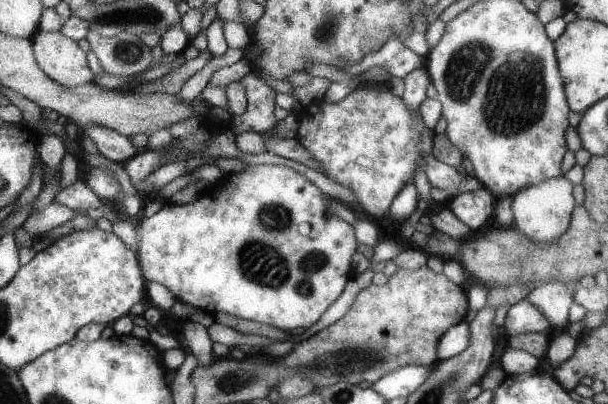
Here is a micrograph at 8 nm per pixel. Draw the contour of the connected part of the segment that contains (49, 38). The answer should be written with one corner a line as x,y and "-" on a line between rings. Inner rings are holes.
37,30
32,38
38,66
53,80
72,88
91,83
87,55
75,40
59,32

